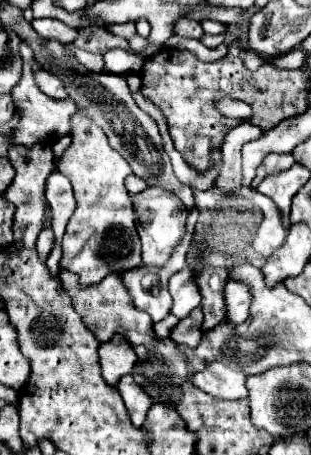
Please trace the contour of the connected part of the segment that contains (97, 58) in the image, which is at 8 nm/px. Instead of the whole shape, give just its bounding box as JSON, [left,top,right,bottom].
[69,44,103,72]

